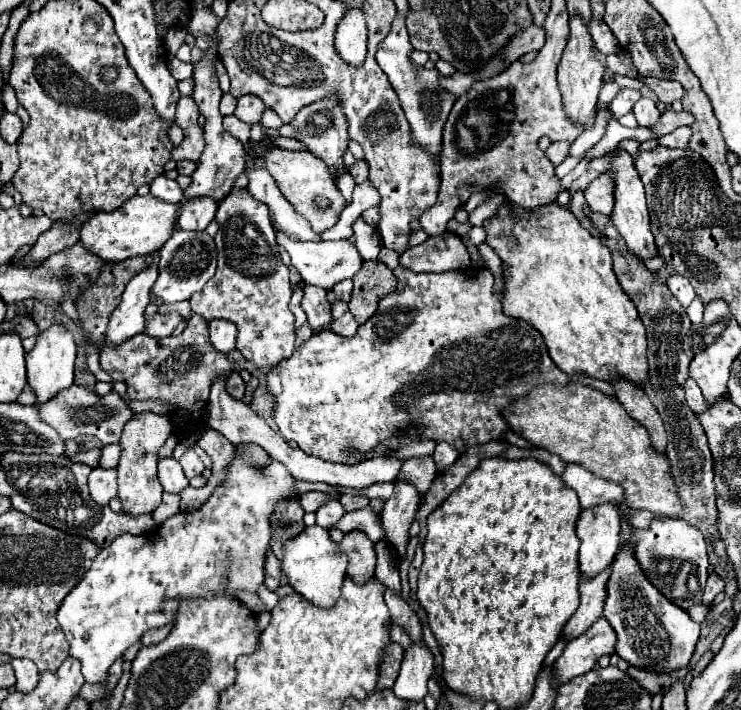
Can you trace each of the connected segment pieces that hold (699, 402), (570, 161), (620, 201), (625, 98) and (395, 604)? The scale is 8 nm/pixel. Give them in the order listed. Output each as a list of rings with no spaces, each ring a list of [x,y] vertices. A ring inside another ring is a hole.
[[[692,378],[686,380],[684,390],[686,390],[686,404],[694,410],[694,414],[702,414],[702,412],[706,412],[708,408],[712,408],[712,404],[702,398],[702,392],[700,392],[698,384],[696,384]]]
[[[600,106],[600,110],[598,110],[598,122],[594,124],[594,130],[582,132],[582,134],[572,142],[568,158],[566,158],[560,166],[556,166],[556,174],[558,174],[560,178],[564,178],[570,170],[574,170],[576,164],[584,158],[586,150],[590,150],[590,148],[604,136],[604,132],[606,132],[606,116],[608,116],[608,106]]]
[[[616,150],[616,152],[618,152],[618,156],[616,156],[614,164],[610,166],[610,170],[614,172],[614,180],[616,180],[616,192],[614,192],[616,204],[614,204],[614,212],[610,214],[610,220],[618,228],[620,236],[626,240],[628,250],[638,258],[648,260],[648,258],[658,256],[658,250],[654,244],[654,236],[650,232],[650,218],[648,218],[648,208],[646,208],[646,198],[644,198],[644,186],[638,178],[632,156],[624,150]]]
[[[620,88],[620,92],[616,94],[616,98],[612,100],[610,104],[610,110],[614,112],[616,118],[628,114],[634,106],[634,102],[640,98],[640,92],[638,90],[630,90],[630,88]]]
[[[388,590],[384,600],[386,600],[386,606],[390,610],[392,622],[396,626],[404,628],[412,642],[420,642],[422,640],[422,624],[420,624],[416,612],[410,608],[410,604],[402,598],[402,594],[396,594],[396,592]]]

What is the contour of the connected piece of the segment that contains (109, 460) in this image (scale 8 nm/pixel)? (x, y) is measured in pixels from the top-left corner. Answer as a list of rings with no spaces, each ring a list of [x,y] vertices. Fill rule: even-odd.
[[[110,444],[110,446],[104,446],[102,448],[102,458],[100,458],[100,464],[102,468],[116,468],[118,466],[118,460],[120,460],[120,444]]]

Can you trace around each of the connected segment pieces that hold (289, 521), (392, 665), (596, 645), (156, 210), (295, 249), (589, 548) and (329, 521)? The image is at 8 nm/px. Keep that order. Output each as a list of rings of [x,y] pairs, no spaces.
[[[298,496],[282,498],[274,504],[274,512],[270,516],[270,526],[272,526],[270,546],[276,558],[282,558],[282,542],[298,536],[304,530],[302,516],[304,516],[304,510],[300,506]]]
[[[394,642],[394,646],[390,646],[390,654],[386,654],[386,662],[382,662],[382,670],[380,670],[380,678],[378,678],[378,686],[376,686],[378,690],[394,686],[394,680],[398,678],[398,672],[400,672],[402,656],[404,656],[402,646]]]
[[[604,616],[598,618],[582,636],[570,640],[562,656],[556,660],[554,670],[558,680],[564,684],[574,676],[592,670],[600,656],[614,654],[616,642],[618,638],[614,628],[610,628],[610,622]]]
[[[134,196],[114,212],[94,212],[80,226],[80,242],[86,250],[96,254],[104,262],[124,262],[132,256],[146,256],[160,250],[170,232],[174,232],[176,220],[176,204],[166,204],[154,196]]]
[[[276,232],[276,240],[278,240],[278,244],[282,244],[288,250],[288,254],[292,258],[292,266],[300,272],[304,282],[310,284],[310,286],[332,288],[336,282],[340,282],[344,278],[352,278],[362,268],[362,262],[364,262],[360,252],[358,252],[358,248],[350,240],[338,240],[338,242],[292,242],[284,234],[278,234],[278,232]]]
[[[602,502],[580,512],[576,534],[582,542],[578,554],[582,576],[594,576],[612,564],[620,548],[620,518],[616,502]]]
[[[328,500],[326,504],[322,504],[316,510],[316,524],[322,528],[330,528],[334,522],[338,522],[338,518],[344,514],[346,510],[342,508],[342,504],[338,500]]]

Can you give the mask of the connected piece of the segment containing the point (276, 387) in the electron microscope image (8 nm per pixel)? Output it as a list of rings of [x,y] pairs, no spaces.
[[[396,268],[394,274],[398,278],[398,290],[394,294],[388,294],[386,298],[380,300],[376,314],[368,322],[364,322],[364,324],[358,326],[356,336],[342,338],[342,336],[334,334],[332,330],[316,332],[298,350],[294,350],[294,354],[286,362],[280,362],[276,368],[272,368],[266,374],[266,390],[274,398],[274,406],[272,406],[274,422],[278,424],[280,434],[286,440],[294,440],[306,454],[324,458],[326,462],[354,466],[358,462],[364,462],[368,452],[378,450],[384,440],[392,438],[392,436],[396,436],[396,438],[410,436],[410,434],[418,432],[420,426],[422,426],[422,434],[430,438],[430,440],[438,442],[438,444],[440,442],[448,442],[462,456],[472,446],[486,444],[490,440],[500,440],[500,438],[504,440],[506,432],[510,432],[510,426],[508,426],[508,422],[502,416],[502,410],[506,406],[510,406],[512,402],[524,398],[530,390],[534,390],[534,388],[538,388],[542,384],[560,384],[560,386],[566,386],[572,380],[570,374],[564,374],[550,360],[548,348],[542,342],[542,336],[540,336],[538,330],[534,330],[524,320],[510,318],[510,316],[506,316],[502,312],[500,296],[492,294],[494,276],[492,276],[492,272],[488,268],[470,268],[470,270],[464,270],[464,272],[440,272],[440,274],[414,274],[410,270]]]

